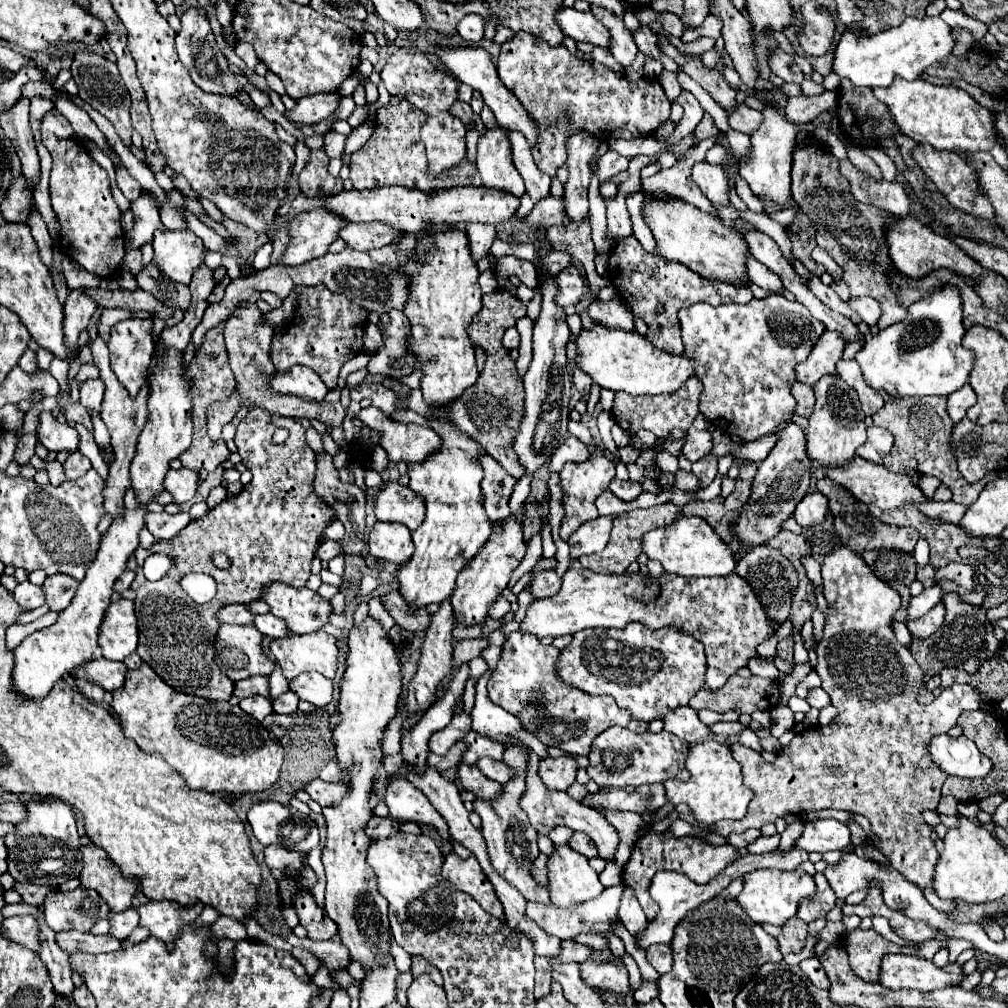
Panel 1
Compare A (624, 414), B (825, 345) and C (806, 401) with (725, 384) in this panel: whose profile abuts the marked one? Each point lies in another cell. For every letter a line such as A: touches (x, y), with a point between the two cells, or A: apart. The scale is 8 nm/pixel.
A: touches (700, 393)
B: touches (807, 356)
C: touches (793, 397)

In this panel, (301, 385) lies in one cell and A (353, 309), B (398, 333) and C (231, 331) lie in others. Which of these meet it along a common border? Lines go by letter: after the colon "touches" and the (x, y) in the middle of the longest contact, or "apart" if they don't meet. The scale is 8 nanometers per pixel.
A: touches (311, 369)
B: apart
C: touches (290, 393)

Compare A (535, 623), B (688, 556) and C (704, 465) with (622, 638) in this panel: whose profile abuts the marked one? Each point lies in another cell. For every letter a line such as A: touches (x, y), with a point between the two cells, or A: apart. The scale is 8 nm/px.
A: touches (656, 628)
B: apart
C: apart

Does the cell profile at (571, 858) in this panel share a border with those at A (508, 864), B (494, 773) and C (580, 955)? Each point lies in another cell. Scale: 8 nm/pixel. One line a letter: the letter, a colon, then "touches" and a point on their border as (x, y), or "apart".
A: touches (548, 894)
B: apart
C: apart

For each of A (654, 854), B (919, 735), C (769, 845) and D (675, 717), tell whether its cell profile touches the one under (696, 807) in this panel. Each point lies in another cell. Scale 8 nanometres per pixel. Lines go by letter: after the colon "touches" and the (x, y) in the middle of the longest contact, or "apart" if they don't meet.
A: apart
B: touches (743, 783)
C: apart
D: touches (701, 741)

